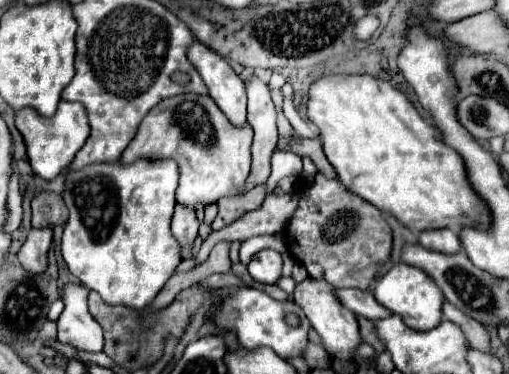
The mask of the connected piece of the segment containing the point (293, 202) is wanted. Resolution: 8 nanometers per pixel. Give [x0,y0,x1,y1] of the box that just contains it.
[205,193,297,245]

